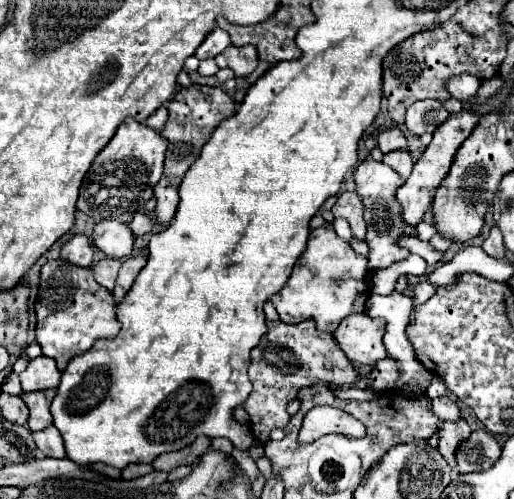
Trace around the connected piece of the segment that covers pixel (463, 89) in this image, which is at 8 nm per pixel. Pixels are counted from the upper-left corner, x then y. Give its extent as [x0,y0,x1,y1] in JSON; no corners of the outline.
[446,74,480,102]

